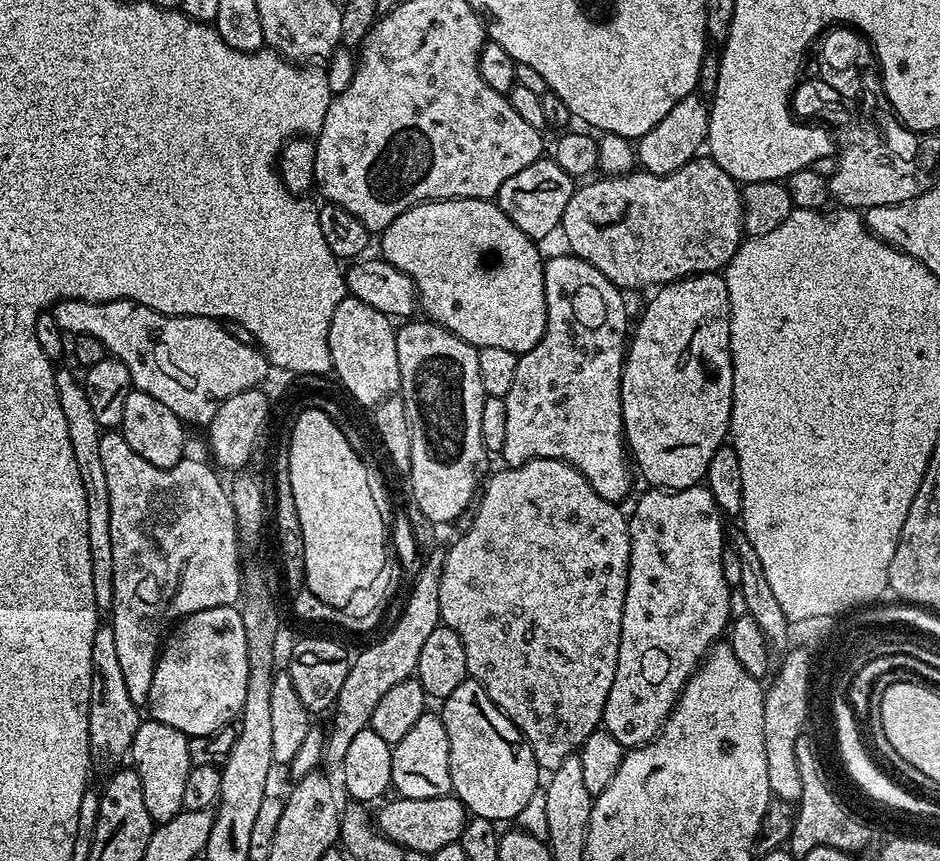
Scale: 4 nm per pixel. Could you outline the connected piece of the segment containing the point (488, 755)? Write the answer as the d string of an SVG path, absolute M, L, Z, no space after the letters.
M471 678L463 680L454 694L442 701L438 715L446 726L446 738L450 738L450 782L456 799L478 818L493 822L519 818L526 802L541 787L542 769L518 726Z

